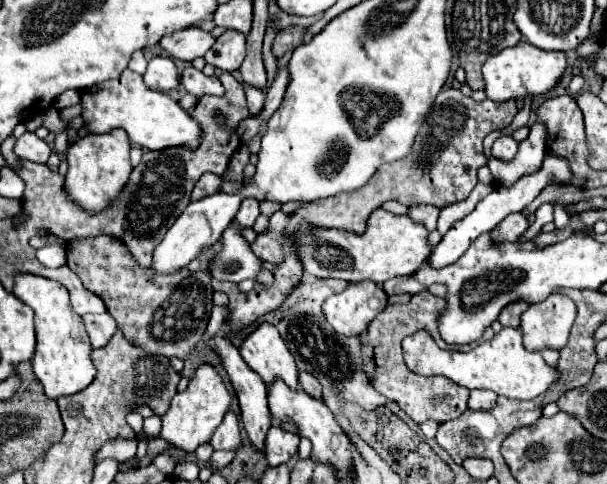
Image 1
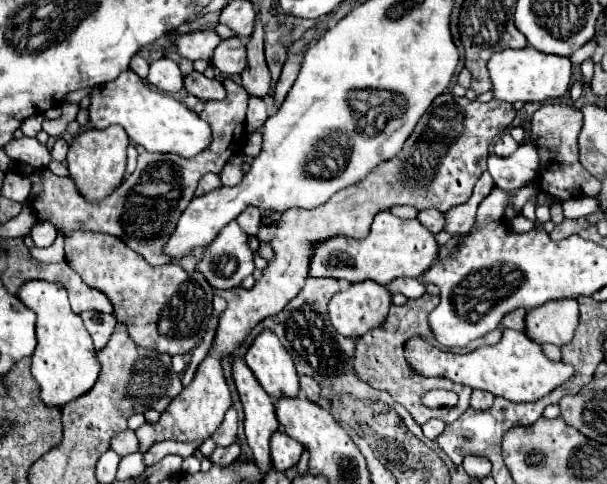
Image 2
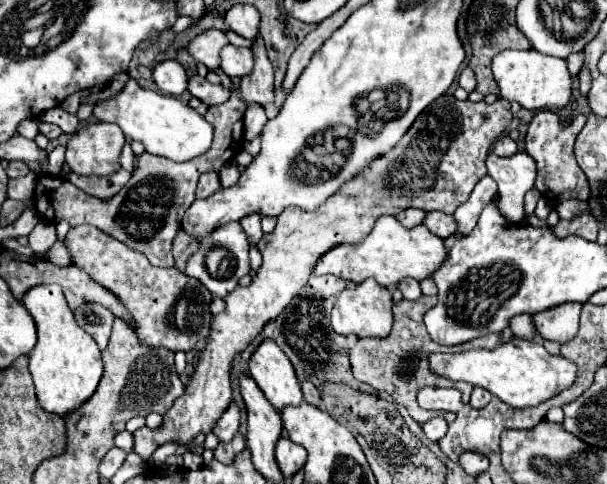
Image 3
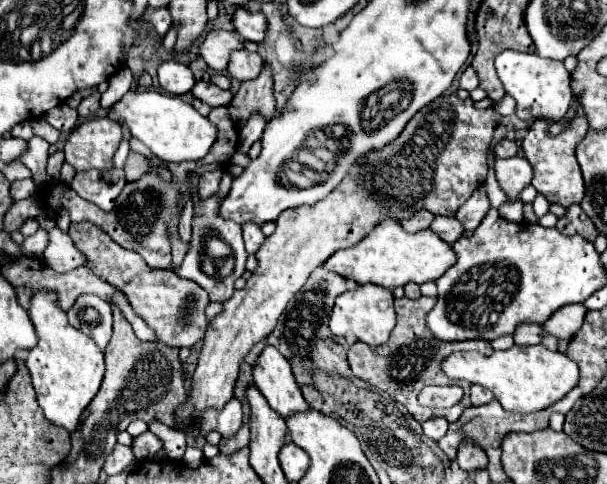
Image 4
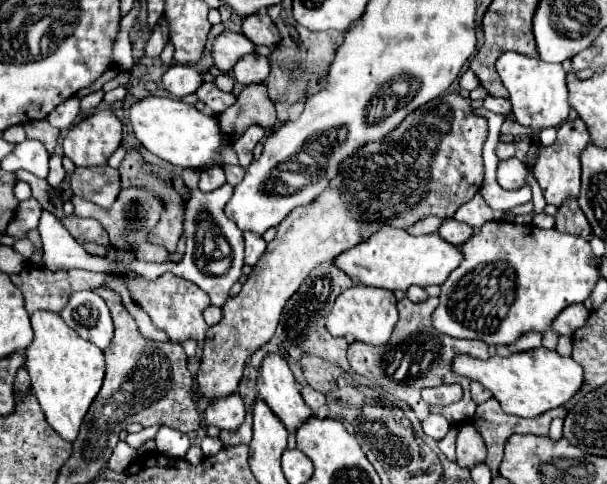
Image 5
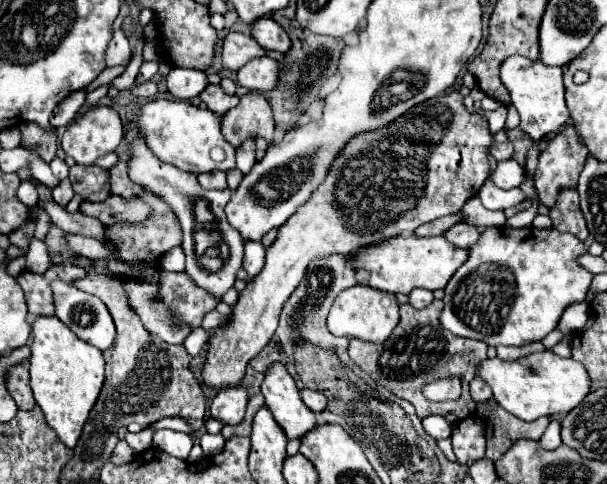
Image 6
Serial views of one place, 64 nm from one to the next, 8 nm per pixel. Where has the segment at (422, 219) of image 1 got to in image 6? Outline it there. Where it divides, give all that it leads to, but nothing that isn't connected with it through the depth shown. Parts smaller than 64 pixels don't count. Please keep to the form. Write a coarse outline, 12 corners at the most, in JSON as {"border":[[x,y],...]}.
{"border":[[466,222],[450,226],[444,236],[458,248],[478,240],[476,226]]}

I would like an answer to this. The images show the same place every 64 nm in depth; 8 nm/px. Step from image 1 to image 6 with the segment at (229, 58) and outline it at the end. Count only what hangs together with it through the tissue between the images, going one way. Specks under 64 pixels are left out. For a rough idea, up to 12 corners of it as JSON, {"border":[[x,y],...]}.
{"border":[[252,58],[238,70],[238,84],[268,92],[276,86],[278,64]]}

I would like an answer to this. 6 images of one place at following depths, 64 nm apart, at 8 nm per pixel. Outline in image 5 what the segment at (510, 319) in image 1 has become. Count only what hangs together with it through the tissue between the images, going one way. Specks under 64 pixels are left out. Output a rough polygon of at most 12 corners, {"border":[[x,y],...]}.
{"border":[[526,332],[514,344],[504,346],[498,354],[538,348],[540,332]]}

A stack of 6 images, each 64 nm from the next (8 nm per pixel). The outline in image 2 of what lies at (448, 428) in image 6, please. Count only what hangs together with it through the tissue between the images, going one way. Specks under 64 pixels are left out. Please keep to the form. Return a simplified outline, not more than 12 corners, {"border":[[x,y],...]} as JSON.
{"border":[[428,420],[422,426],[426,438],[436,440],[444,430],[442,420]]}

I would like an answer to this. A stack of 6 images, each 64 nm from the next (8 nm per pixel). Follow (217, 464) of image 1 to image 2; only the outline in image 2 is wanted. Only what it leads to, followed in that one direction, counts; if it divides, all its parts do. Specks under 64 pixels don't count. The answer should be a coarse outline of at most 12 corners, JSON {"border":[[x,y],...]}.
{"border":[[238,444],[218,448],[210,456],[212,464],[228,466],[240,456]]}

